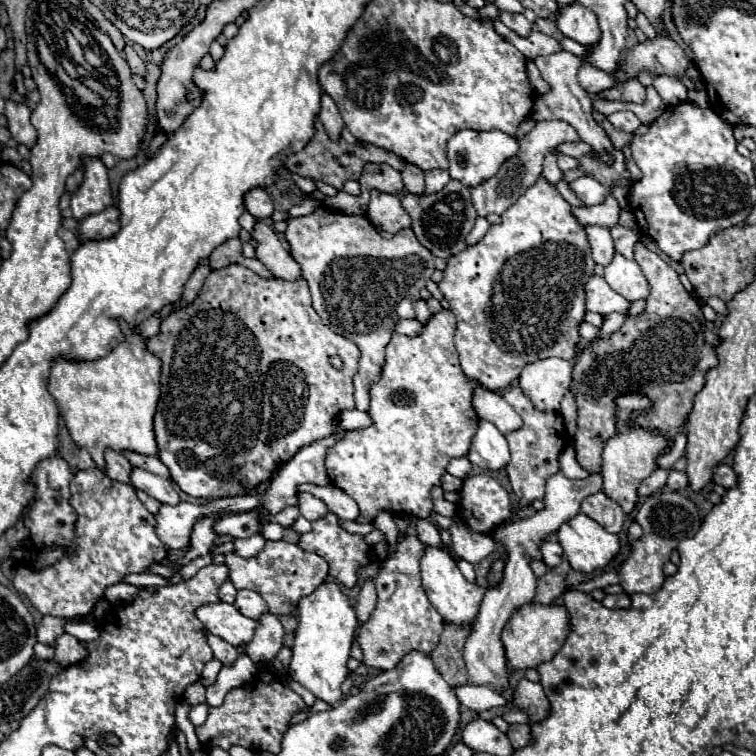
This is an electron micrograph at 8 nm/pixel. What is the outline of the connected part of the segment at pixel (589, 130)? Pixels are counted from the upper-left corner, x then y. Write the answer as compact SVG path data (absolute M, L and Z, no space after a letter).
M555 52L555 54L549 54L549 56L539 56L535 58L535 64L541 72L541 78L545 82L549 82L551 86L551 92L547 94L539 94L535 98L535 106L533 106L533 120L539 122L539 120L563 120L567 124L571 124L577 134L581 136L583 142L587 142L593 150L597 148L605 148L605 132L599 124L595 124L595 120L591 118L591 108L593 108L593 100L589 98L587 90L583 90L579 86L579 80L577 80L577 70L581 66L581 60L579 56L571 54L571 52Z

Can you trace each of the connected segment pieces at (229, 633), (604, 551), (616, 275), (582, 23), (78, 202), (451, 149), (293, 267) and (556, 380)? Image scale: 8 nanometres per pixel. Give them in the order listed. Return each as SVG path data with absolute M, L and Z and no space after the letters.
M225 602L203 604L195 610L195 616L211 634L235 646L247 644L253 638L253 630L257 626L255 620L245 618L241 612L237 612L233 604L225 604Z
M577 514L563 522L561 530L557 530L557 538L571 568L585 574L607 566L621 548L615 534L609 534L585 514Z
M617 254L605 266L605 282L627 300L645 300L649 296L649 282L637 262Z
M577 2L561 6L555 24L565 38L571 38L583 46L591 46L599 40L597 18Z
M83 156L81 168L83 168L83 182L79 190L71 196L71 212L73 218L77 220L89 214L97 214L113 204L105 164L99 158Z
M461 130L447 142L447 158L449 158L449 174L453 180L459 180L467 188L475 188L489 180L499 166L517 152L517 140L513 136L505 136L503 132L473 132Z
M261 220L255 222L252 231L252 238L256 240L255 252L257 258L271 270L275 278L287 278L287 280L297 280L301 276L301 270L297 262L291 258L291 254L281 246L277 234L263 224Z
M543 358L523 368L519 386L541 410L559 410L559 402L569 390L573 364L563 358Z

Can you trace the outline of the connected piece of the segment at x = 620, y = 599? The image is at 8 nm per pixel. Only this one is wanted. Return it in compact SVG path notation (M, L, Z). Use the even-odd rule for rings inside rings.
M607 594L601 604L611 610L627 610L631 606L631 600L627 594Z

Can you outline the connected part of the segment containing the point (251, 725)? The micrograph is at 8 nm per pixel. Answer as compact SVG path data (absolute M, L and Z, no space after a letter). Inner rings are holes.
M257 676L241 688L231 690L221 706L209 708L205 724L197 726L195 734L205 750L211 750L215 746L229 750L231 746L239 744L253 752L269 750L271 754L277 754L281 750L281 736L289 728L289 718L303 708L307 708L303 698L289 688L285 678L273 678L271 682L263 682Z

